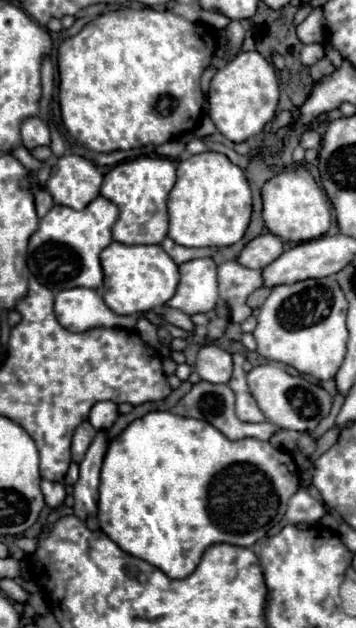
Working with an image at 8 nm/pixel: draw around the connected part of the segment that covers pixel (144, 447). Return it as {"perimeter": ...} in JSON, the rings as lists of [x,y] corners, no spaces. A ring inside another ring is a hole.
{"perimeter":[[[152,411],[152,413],[146,413],[144,417],[132,421],[118,437],[114,437],[110,441],[110,447],[108,447],[108,453],[104,457],[104,465],[102,465],[102,475],[100,475],[98,523],[100,523],[100,529],[120,549],[124,549],[126,553],[130,553],[138,559],[144,559],[146,563],[158,567],[160,571],[164,571],[172,579],[182,579],[182,577],[188,577],[196,569],[196,565],[200,563],[200,557],[206,551],[206,547],[210,547],[214,543],[230,543],[230,545],[250,547],[258,539],[262,539],[268,533],[268,529],[284,517],[288,499],[298,491],[298,487],[300,487],[300,471],[298,471],[298,465],[294,463],[294,457],[290,453],[282,451],[282,449],[272,447],[268,441],[258,441],[258,439],[230,441],[216,427],[212,427],[208,421],[180,417],[180,415],[174,415],[170,411]]]}

